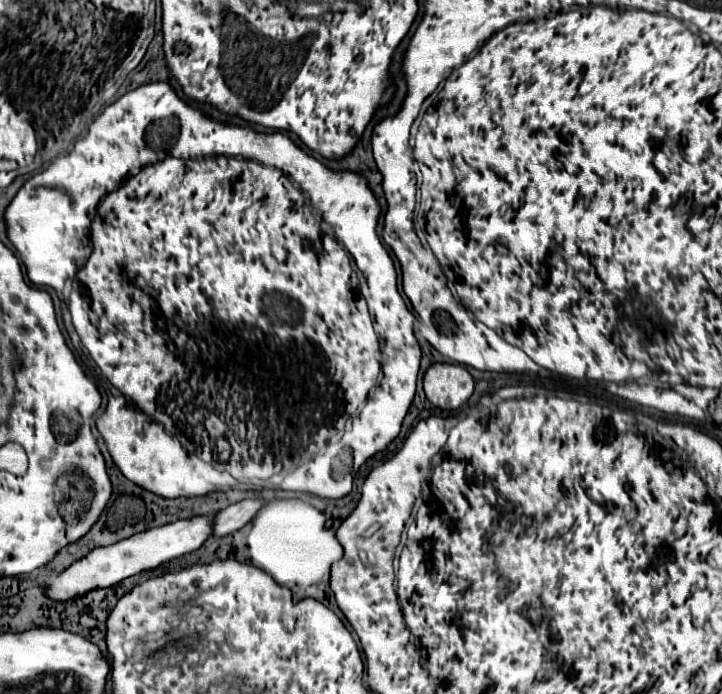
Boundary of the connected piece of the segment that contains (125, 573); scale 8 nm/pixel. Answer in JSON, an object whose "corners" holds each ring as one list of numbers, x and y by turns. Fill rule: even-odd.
{"corners":[[204,515,204,517,186,519,186,521,176,521,170,525,162,525,162,527,154,527,154,529,136,533,134,537,128,537,126,541,118,541,114,545,94,549,86,557,82,557,82,561,76,561,74,565,64,569,64,573,58,575,54,581,46,583,44,595,50,601,72,601,72,599,88,595,94,589,114,587,128,577,134,577,142,571,156,569,158,565,170,561,170,559,192,553,212,535,212,521,210,521,212,517,214,515]]}

